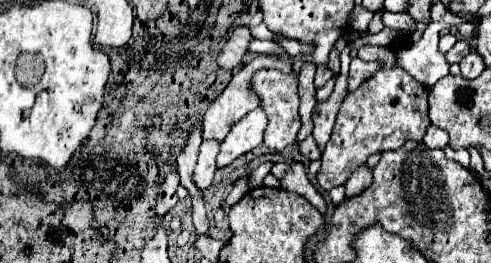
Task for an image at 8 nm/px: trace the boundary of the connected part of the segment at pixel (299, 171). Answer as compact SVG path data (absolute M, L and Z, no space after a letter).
M293 163L291 171L281 179L281 189L305 197L305 199L307 199L315 209L319 209L321 213L325 213L325 209L327 209L325 199L323 199L323 197L317 193L317 189L309 183L303 163Z

